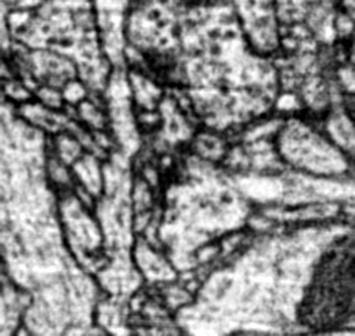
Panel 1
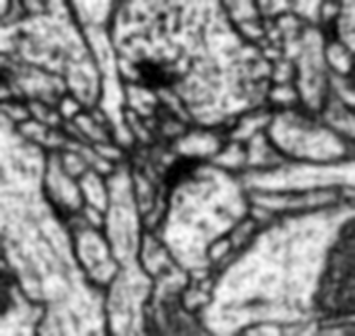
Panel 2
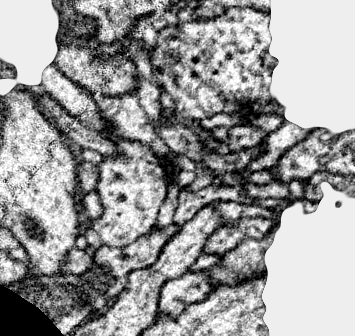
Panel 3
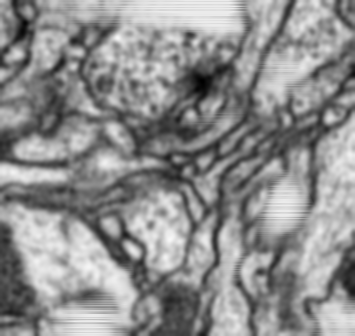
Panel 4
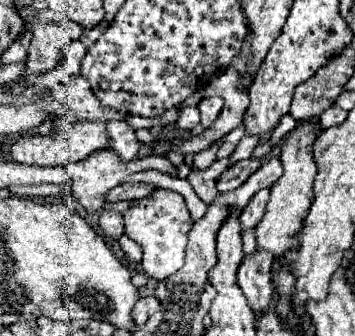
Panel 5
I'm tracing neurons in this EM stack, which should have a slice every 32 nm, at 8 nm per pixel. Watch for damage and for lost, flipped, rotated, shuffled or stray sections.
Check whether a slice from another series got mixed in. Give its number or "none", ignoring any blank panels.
none

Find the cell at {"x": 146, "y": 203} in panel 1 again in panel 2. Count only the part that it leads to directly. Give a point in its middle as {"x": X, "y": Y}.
{"x": 144, "y": 192}

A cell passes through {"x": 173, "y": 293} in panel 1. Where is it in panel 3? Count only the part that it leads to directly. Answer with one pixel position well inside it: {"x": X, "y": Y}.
{"x": 81, "y": 262}

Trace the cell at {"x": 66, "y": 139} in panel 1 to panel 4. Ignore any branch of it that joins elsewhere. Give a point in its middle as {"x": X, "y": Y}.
{"x": 274, "y": 169}

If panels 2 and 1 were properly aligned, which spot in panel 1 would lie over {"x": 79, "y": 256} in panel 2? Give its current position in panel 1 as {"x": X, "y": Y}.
{"x": 71, "y": 246}

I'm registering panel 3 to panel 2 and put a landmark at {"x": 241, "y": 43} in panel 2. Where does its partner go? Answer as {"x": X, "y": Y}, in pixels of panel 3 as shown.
{"x": 202, "y": 30}

